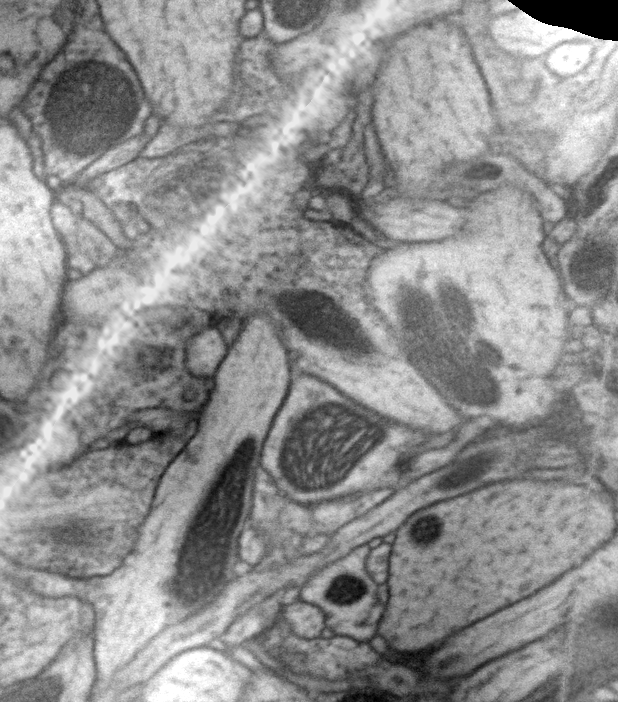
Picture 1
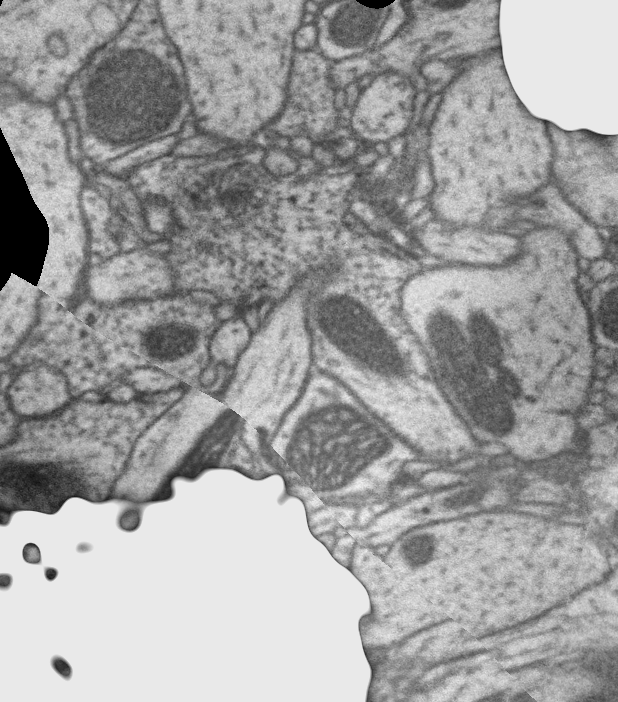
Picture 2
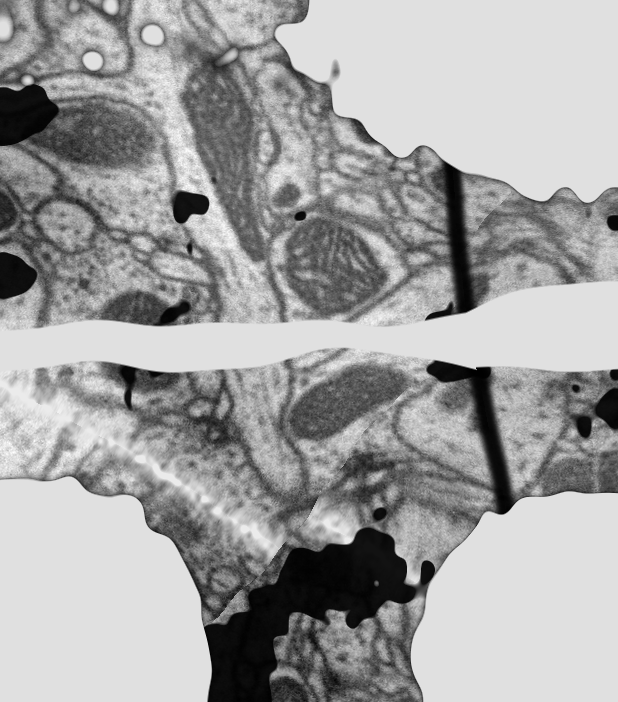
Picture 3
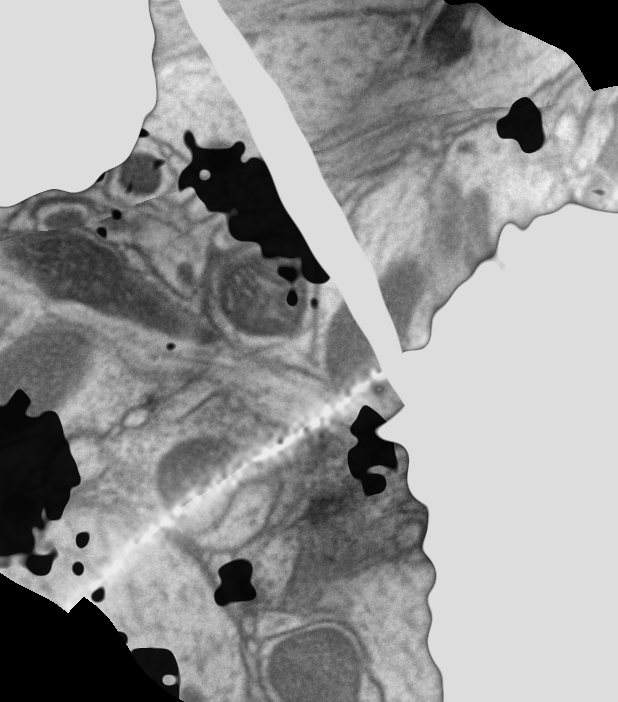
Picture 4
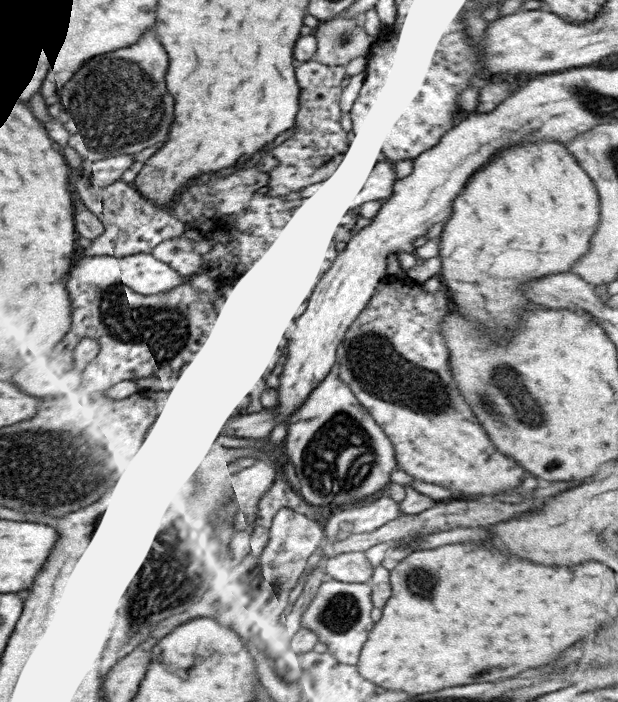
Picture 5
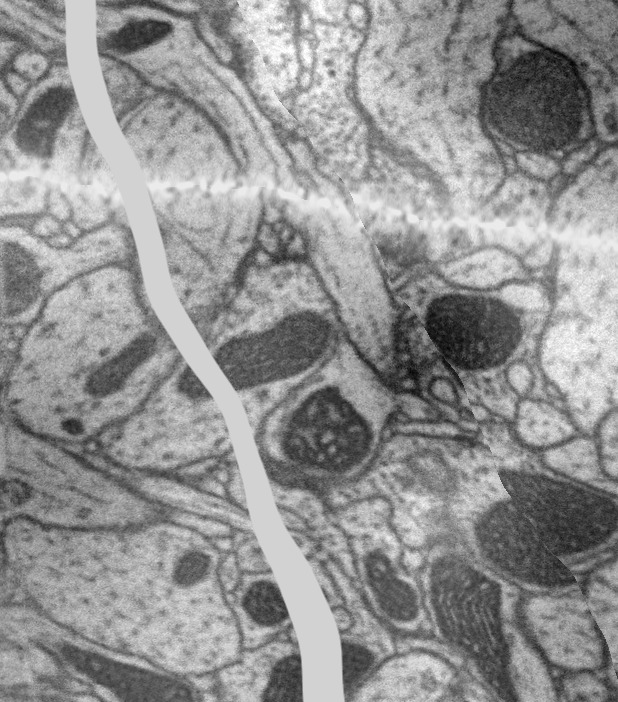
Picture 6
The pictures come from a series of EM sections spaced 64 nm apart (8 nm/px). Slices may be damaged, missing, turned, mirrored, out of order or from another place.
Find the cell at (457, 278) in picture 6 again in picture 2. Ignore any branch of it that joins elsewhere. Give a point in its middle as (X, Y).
(141, 274)

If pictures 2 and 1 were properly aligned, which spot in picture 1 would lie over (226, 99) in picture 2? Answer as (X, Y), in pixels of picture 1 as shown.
(183, 96)

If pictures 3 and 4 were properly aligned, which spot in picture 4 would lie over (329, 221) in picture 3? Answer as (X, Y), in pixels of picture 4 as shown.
(227, 262)

